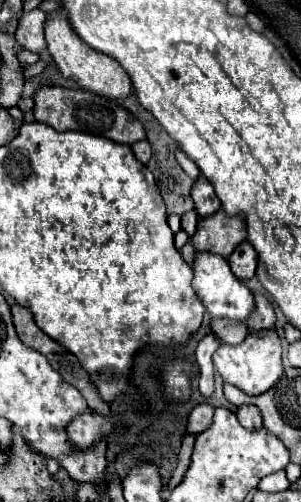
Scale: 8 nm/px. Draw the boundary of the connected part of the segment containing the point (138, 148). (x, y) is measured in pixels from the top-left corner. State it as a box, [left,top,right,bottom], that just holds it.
[132,141,150,163]

